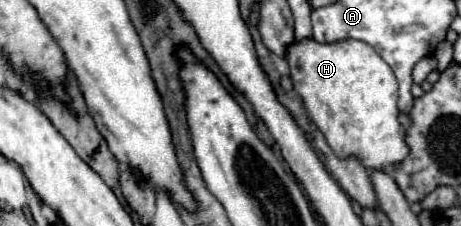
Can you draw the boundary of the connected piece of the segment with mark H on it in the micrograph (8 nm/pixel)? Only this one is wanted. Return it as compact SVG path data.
M313 37L293 41L287 47L289 75L293 89L303 99L309 119L327 139L329 147L339 157L357 155L367 169L391 169L391 161L403 161L409 155L409 149L403 141L403 127L397 121L397 81L391 67L363 41L343 39L333 43L317 43Z

